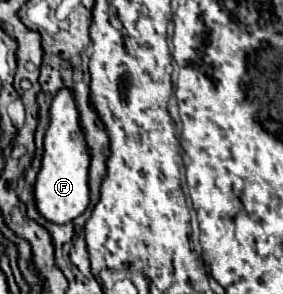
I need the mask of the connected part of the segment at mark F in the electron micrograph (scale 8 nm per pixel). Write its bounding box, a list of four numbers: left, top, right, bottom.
[33,91,89,225]

